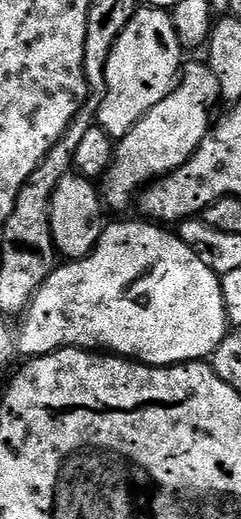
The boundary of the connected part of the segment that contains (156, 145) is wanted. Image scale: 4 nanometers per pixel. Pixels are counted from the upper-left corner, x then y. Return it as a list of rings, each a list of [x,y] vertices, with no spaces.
[[[206,62],[185,63],[172,92],[115,145],[112,165],[102,180],[103,203],[109,209],[124,212],[131,204],[133,207],[141,189],[182,167],[196,153],[201,142],[209,139],[208,111],[220,103],[220,83],[214,78],[211,66]]]

